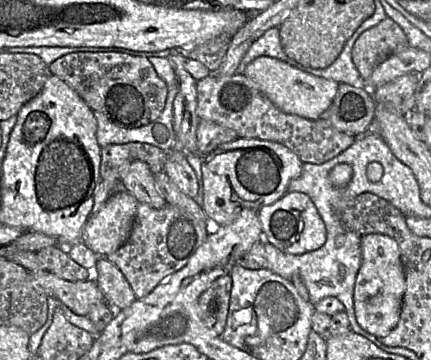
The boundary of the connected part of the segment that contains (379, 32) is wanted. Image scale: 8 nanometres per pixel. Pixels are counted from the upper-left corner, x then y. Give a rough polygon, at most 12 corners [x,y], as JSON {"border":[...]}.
{"border":[[390,18],[362,32],[352,61],[362,84],[407,37]]}

